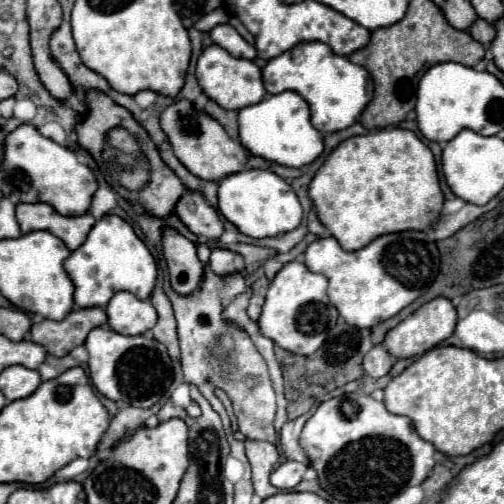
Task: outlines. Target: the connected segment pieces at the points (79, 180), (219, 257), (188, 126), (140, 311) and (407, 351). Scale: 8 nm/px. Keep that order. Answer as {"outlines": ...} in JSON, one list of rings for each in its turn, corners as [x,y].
{"outlines":[[[[20,125],[12,137],[8,137],[4,161],[2,161],[4,173],[6,173],[6,195],[16,191],[20,193],[20,201],[24,203],[48,203],[52,205],[60,215],[78,217],[88,213],[92,205],[92,197],[98,189],[98,181],[94,173],[82,165],[76,155],[54,143],[52,139],[46,139],[38,133],[32,125]]],[[[214,247],[212,249],[212,255],[210,255],[210,267],[218,275],[236,273],[236,269],[244,269],[244,259],[236,251],[222,249],[222,247]]],[[[178,99],[170,107],[166,107],[160,117],[160,123],[164,133],[168,133],[176,157],[192,175],[206,181],[220,181],[246,167],[246,159],[248,159],[246,149],[240,143],[232,141],[218,121],[212,121],[208,113],[196,109],[194,105],[188,105],[188,101]]],[[[118,291],[106,305],[108,325],[122,335],[142,335],[156,325],[156,309],[150,299],[142,301],[128,291]]],[[[436,297],[436,299],[428,301],[428,303],[424,303],[420,309],[416,309],[412,315],[408,315],[404,321],[400,321],[394,329],[390,329],[386,333],[384,345],[386,345],[388,353],[398,357],[398,359],[422,355],[422,353],[430,351],[432,347],[436,347],[438,343],[442,343],[444,339],[448,339],[454,333],[456,319],[458,317],[456,317],[454,305],[446,297]]]]}

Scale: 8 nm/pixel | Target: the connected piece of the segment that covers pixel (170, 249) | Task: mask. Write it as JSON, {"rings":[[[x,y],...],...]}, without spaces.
{"rings":[[[162,227],[162,247],[170,271],[172,289],[178,293],[192,293],[200,285],[204,265],[196,257],[196,245],[172,227]]]}

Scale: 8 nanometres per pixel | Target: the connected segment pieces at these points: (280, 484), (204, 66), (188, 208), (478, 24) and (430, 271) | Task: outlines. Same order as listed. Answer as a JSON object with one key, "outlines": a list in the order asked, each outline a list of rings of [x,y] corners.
{"outlines":[[[[284,461],[278,469],[274,469],[270,481],[272,481],[274,487],[278,487],[278,489],[282,489],[282,491],[290,491],[290,489],[294,489],[294,487],[302,481],[304,469],[306,469],[304,463]]],[[[210,45],[200,55],[200,59],[196,63],[196,79],[202,87],[202,91],[224,109],[238,111],[238,109],[244,109],[248,105],[260,103],[266,97],[260,67],[254,61],[232,57],[226,49],[222,49],[218,45]]],[[[186,189],[186,193],[178,199],[174,213],[198,237],[206,237],[206,239],[216,241],[224,231],[216,209],[198,191]]],[[[476,19],[472,25],[470,25],[470,35],[476,39],[476,41],[480,41],[482,45],[490,45],[492,43],[492,37],[496,35],[496,29],[494,29],[494,25],[492,23],[488,23],[488,21],[484,21],[484,19]]],[[[402,231],[374,239],[358,251],[344,251],[334,237],[318,239],[306,249],[306,265],[328,279],[328,297],[340,317],[360,329],[368,329],[394,317],[416,301],[438,275],[438,249],[424,231]]]]}

